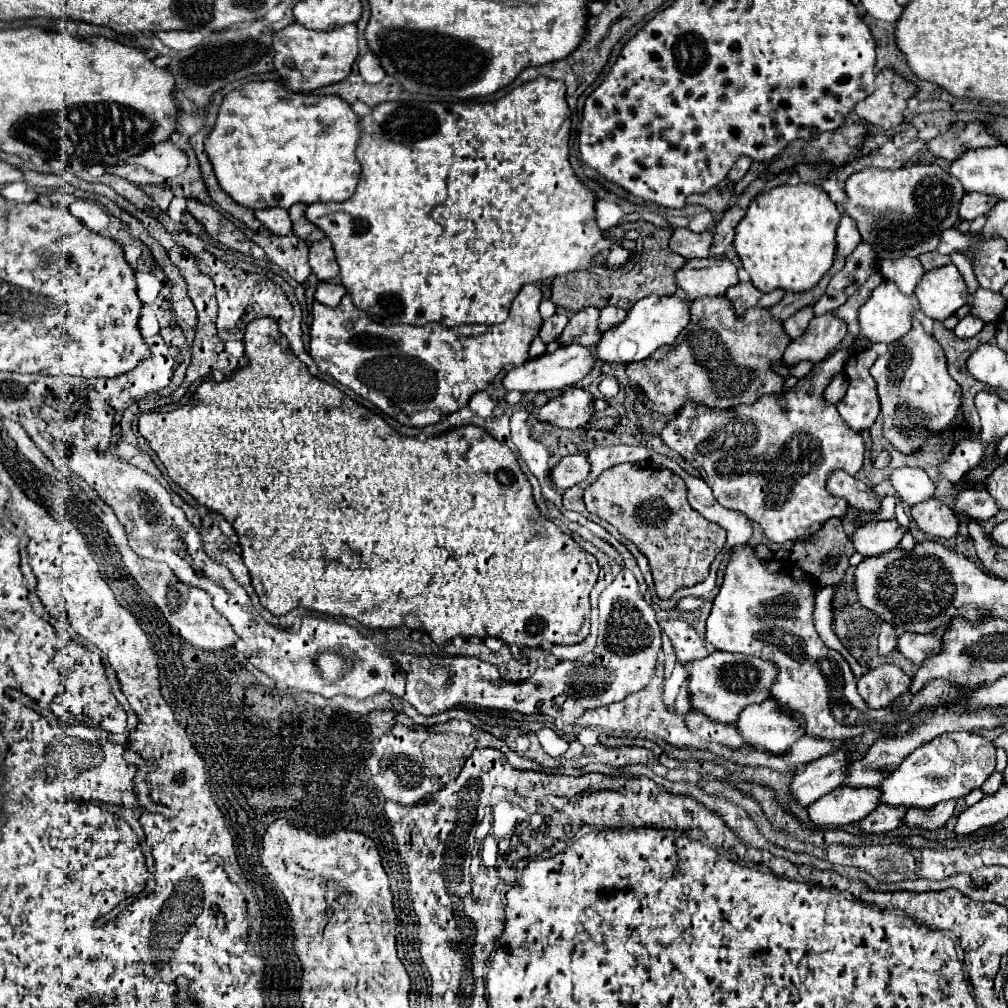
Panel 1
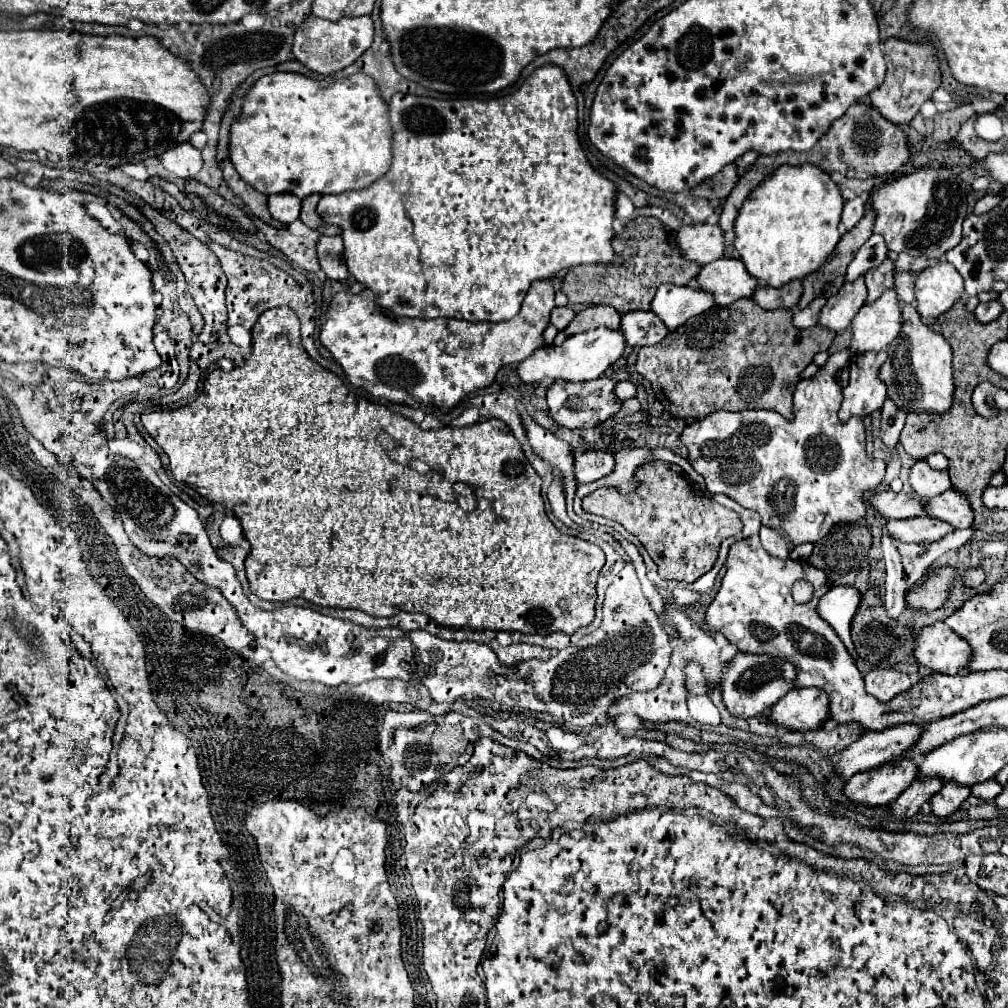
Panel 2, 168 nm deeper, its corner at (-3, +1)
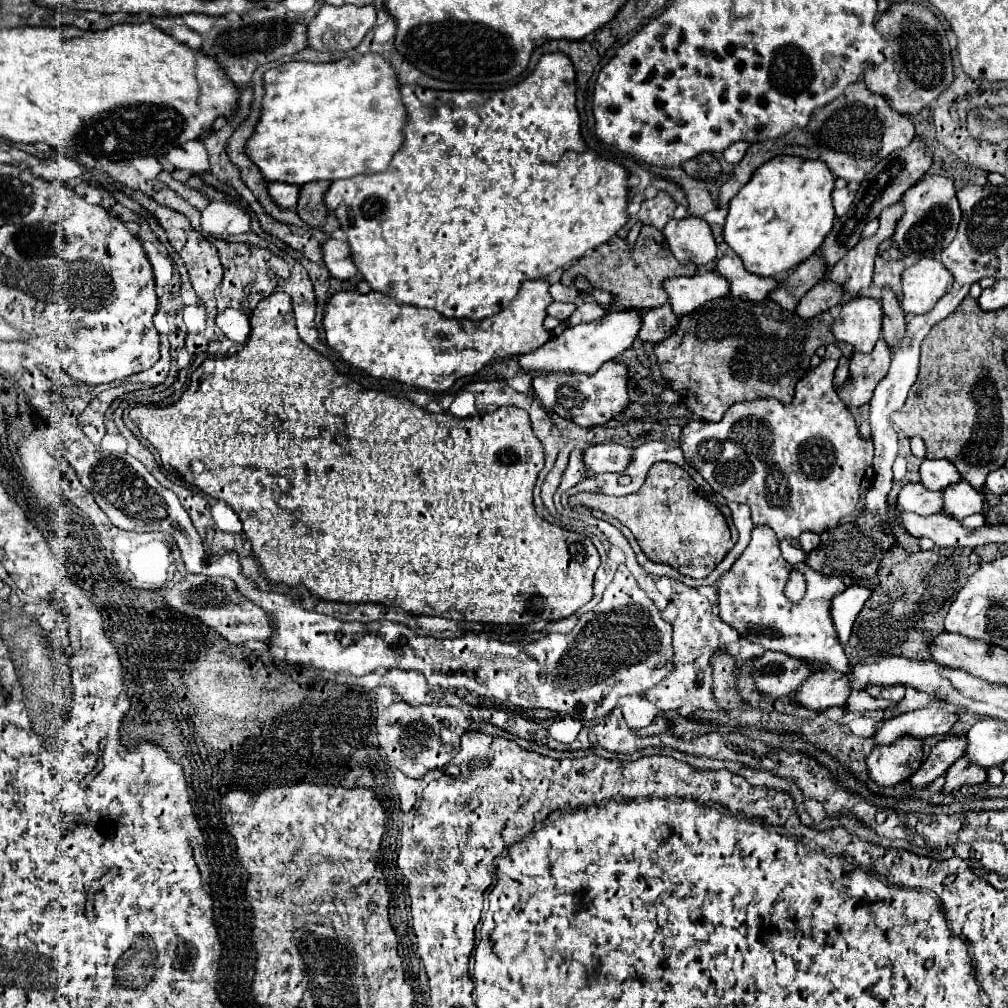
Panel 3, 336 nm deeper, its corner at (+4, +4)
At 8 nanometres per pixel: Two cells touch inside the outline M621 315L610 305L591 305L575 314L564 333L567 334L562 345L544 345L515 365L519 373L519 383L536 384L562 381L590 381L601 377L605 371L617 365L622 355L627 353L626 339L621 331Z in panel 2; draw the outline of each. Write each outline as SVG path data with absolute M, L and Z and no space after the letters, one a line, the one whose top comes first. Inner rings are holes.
M591 305L583 311L575 314L564 333L567 336L583 333L598 327L607 327L607 329L620 329L621 315L617 313L614 307L610 305Z
M598 327L583 333L567 336L562 345L544 345L527 357L521 364L515 365L519 373L519 383L536 384L539 382L552 383L555 380L562 381L590 381L601 377L605 371L617 365L622 355L627 353L626 339L620 329L607 329Z

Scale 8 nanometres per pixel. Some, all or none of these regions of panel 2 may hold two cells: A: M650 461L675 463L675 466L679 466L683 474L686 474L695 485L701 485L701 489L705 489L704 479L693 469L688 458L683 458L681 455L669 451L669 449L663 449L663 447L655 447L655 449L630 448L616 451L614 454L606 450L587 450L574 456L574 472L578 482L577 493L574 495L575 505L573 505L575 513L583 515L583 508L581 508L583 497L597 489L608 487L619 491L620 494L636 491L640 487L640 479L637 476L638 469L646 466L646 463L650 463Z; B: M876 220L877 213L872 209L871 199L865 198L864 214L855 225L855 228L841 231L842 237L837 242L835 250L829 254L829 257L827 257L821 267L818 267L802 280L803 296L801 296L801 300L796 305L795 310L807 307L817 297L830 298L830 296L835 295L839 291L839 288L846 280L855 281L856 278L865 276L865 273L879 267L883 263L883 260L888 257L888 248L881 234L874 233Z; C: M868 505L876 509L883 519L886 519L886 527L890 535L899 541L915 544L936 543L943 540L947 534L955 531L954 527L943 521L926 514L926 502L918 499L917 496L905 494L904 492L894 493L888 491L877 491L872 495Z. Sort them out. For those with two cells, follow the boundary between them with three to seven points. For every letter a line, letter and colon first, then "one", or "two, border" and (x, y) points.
A: two, border (614, 454), (614, 466), (610, 473), (593, 482), (578, 484)
B: two, border (874, 234), (854, 253), (845, 274), (846, 279)
C: two, border (926, 514), (907, 518), (890, 518), (887, 520)

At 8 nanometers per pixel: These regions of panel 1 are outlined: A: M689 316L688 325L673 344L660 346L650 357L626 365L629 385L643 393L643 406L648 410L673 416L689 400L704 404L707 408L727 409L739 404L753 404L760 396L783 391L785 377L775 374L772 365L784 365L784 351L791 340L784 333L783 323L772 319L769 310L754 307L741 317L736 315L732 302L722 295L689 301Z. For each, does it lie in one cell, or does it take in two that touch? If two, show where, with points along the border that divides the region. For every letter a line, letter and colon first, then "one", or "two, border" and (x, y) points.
A: one

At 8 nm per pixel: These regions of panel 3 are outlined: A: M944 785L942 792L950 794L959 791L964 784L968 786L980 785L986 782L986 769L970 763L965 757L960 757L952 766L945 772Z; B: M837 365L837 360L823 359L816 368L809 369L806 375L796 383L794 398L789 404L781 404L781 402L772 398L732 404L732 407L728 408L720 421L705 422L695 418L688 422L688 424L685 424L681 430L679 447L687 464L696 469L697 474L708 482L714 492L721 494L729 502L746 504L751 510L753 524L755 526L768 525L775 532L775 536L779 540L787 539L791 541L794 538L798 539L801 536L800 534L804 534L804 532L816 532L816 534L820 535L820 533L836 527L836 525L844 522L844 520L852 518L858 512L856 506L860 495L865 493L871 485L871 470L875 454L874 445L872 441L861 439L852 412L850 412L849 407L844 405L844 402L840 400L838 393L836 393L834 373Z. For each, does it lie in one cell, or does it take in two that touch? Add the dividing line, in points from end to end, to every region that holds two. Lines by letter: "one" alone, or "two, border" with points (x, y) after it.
A: one
B: one

